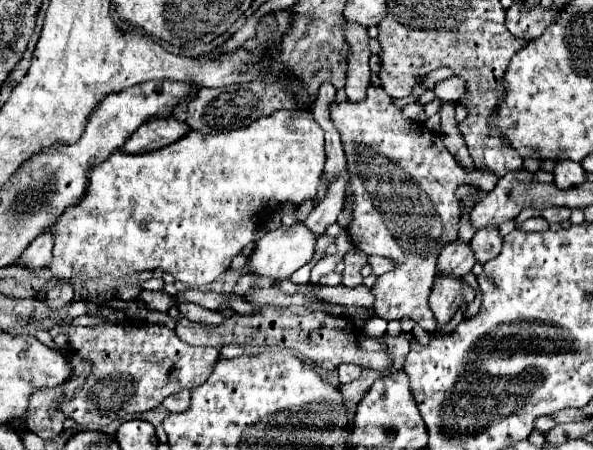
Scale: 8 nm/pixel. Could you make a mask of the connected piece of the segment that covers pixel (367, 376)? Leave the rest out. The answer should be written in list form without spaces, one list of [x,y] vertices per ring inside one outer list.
[[[363,369],[361,377],[347,383],[347,385],[341,385],[341,393],[343,393],[343,401],[347,401],[347,411],[349,411],[349,425],[345,429],[345,433],[351,433],[351,421],[355,417],[355,405],[359,405],[359,397],[363,397],[363,393],[367,393],[367,389],[373,385],[373,381],[379,377],[381,373],[379,371],[373,371],[373,369]]]

